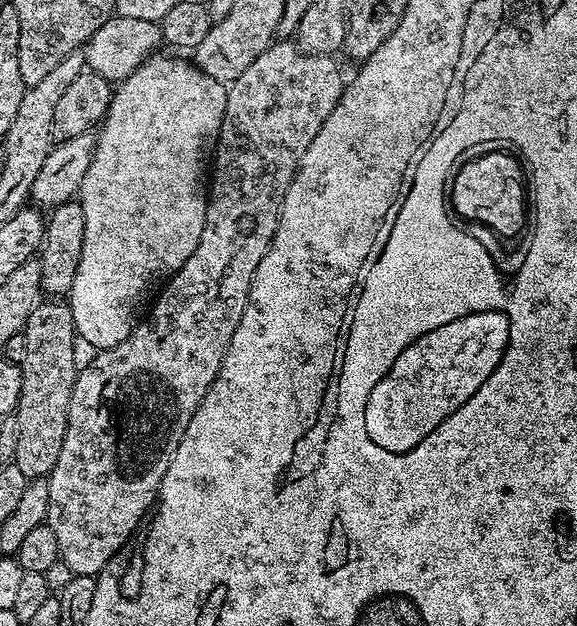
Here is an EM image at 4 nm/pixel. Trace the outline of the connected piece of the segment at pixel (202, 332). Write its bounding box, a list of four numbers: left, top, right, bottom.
[45,39,345,577]

